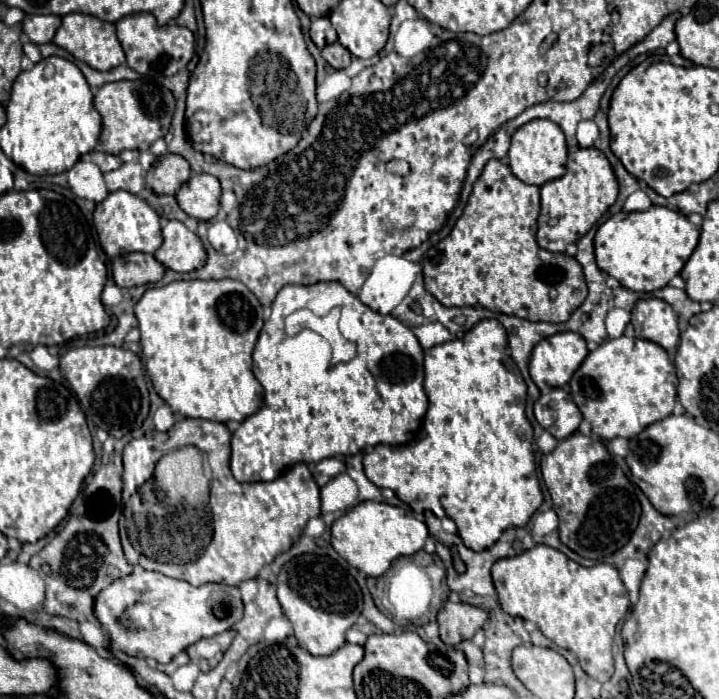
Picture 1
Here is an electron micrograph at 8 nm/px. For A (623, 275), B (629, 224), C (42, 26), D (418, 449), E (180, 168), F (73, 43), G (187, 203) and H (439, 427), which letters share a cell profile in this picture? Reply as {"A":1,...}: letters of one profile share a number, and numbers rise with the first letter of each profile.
{"A":1,"B":1,"C":2,"D":3,"E":4,"F":5,"G":6,"H":3}

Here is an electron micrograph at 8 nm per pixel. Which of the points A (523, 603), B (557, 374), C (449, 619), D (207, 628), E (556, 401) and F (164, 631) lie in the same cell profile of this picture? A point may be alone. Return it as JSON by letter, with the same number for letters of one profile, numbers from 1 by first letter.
{"A":1,"B":2,"C":3,"D":4,"E":5,"F":4}

